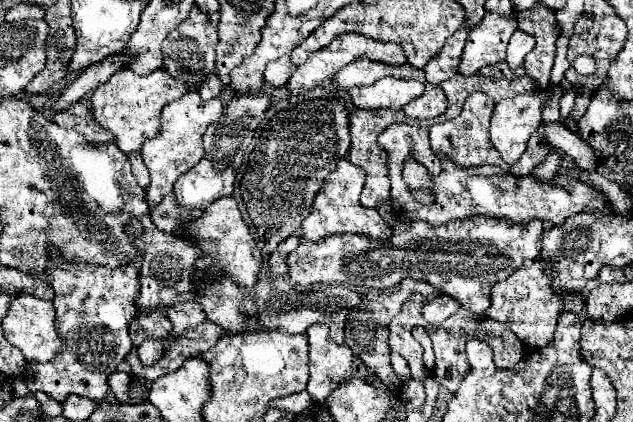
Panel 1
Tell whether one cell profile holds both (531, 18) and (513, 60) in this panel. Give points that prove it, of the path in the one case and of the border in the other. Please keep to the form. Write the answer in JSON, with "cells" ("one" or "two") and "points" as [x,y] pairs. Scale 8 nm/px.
{"cells":"two","points":[[518,29],[530,34],[535,39],[535,47],[525,58],[522,66]]}

